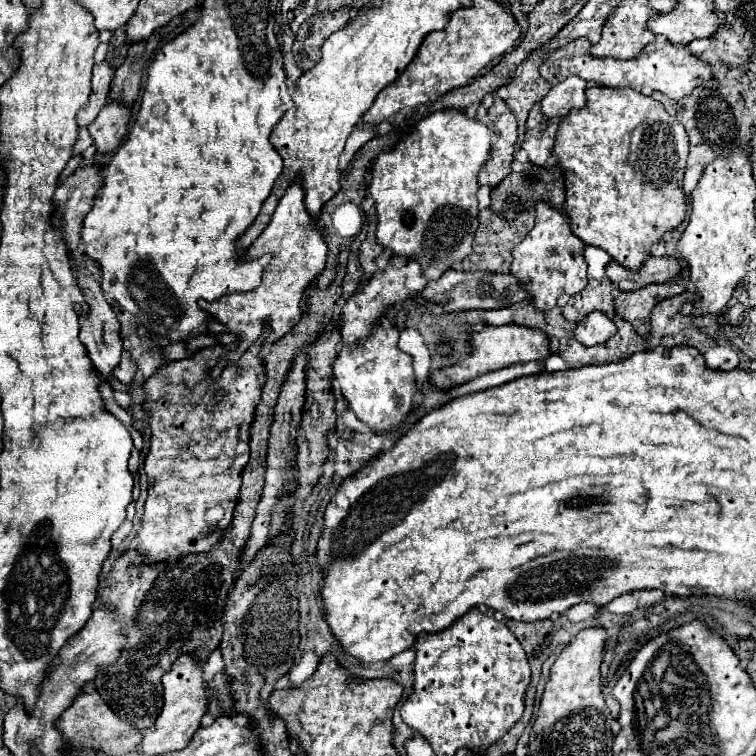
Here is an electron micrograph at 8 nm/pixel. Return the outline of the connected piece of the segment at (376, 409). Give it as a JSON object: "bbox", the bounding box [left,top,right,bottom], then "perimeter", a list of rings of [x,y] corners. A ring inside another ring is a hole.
{"bbox":[334,324,418,434],"perimeter":[[[380,324],[362,348],[344,346],[334,362],[334,378],[340,382],[342,394],[350,408],[376,434],[396,430],[414,408],[414,394],[418,394],[416,376],[412,370],[412,356],[398,348],[398,330],[390,324]]]}

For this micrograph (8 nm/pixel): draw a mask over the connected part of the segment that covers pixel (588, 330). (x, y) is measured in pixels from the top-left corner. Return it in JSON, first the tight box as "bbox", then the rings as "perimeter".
{"bbox":[574,312,616,346],"perimeter":[[[592,312],[582,322],[576,324],[574,334],[582,344],[596,346],[596,344],[608,342],[608,338],[612,338],[616,334],[616,326],[602,312]]]}

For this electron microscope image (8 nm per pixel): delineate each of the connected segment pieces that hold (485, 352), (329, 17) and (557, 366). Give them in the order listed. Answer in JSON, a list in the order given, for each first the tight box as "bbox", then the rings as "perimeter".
[{"bbox":[430,324,550,388],"perimeter":[[[506,324],[506,326],[486,326],[480,332],[474,332],[470,344],[474,346],[474,352],[462,360],[462,364],[454,364],[442,370],[432,372],[430,382],[438,388],[454,388],[460,386],[480,374],[492,372],[492,370],[500,370],[500,368],[508,368],[508,366],[516,366],[516,364],[526,364],[526,362],[544,362],[550,356],[550,346],[548,346],[548,336],[544,336],[544,332],[540,330],[530,330],[524,326],[516,326],[516,324]]]},{"bbox":[292,6,350,70],"perimeter":[[[342,6],[336,12],[322,12],[316,16],[310,16],[298,30],[294,46],[292,46],[292,54],[296,58],[298,68],[310,70],[312,66],[318,64],[320,60],[320,48],[324,44],[324,40],[344,28],[350,22],[350,8]]]},{"bbox":[544,355,570,372],"perimeter":[[[552,355],[550,356],[544,366],[544,370],[547,369],[549,372],[564,371],[570,368],[570,365],[560,356]]]}]

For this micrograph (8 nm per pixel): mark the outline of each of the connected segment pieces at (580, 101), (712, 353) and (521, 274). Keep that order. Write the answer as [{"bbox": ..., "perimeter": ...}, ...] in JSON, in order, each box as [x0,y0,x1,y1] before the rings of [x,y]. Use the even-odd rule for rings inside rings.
[{"bbox":[542,76,588,118],"perimeter":[[[568,76],[564,82],[556,84],[544,98],[542,98],[542,112],[548,118],[564,118],[572,108],[586,106],[586,88],[588,82],[580,80],[578,76]]]},{"bbox":[706,346,740,370],"perimeter":[[[716,346],[706,352],[706,364],[710,368],[722,368],[722,370],[734,370],[740,366],[740,358],[730,346]]]},{"bbox":[512,202,586,312],"perimeter":[[[536,202],[536,226],[512,252],[512,274],[532,296],[536,308],[546,312],[558,304],[560,296],[574,296],[586,286],[584,248],[586,244],[572,234],[568,216],[562,210],[548,202]]]}]

